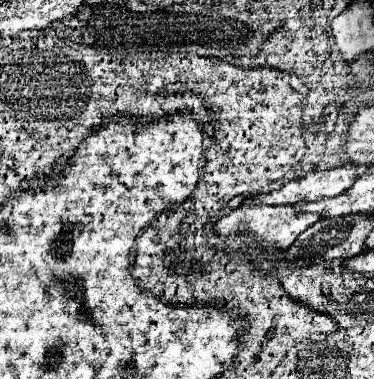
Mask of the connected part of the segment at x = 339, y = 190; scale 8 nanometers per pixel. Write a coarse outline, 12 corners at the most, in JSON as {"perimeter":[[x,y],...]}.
{"perimeter":[[351,164],[299,178],[299,200],[333,198],[349,190]]}

